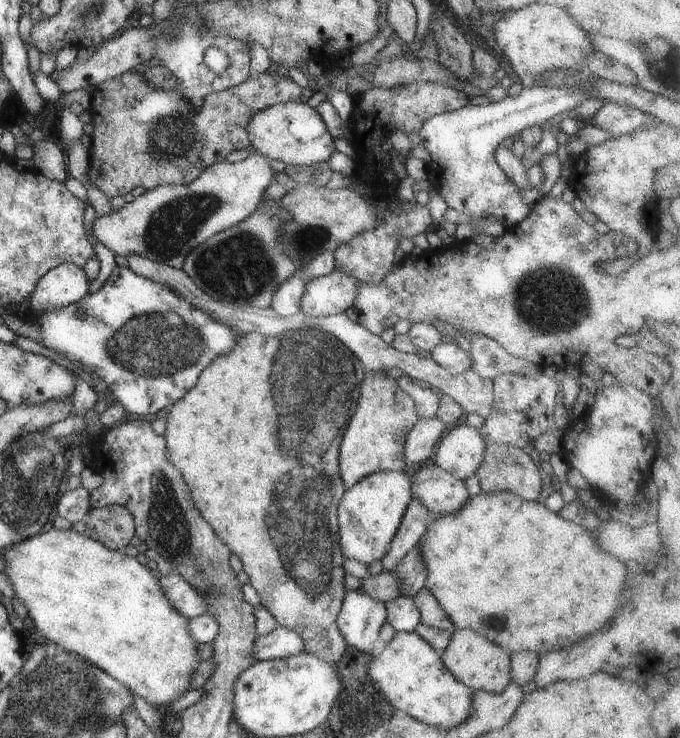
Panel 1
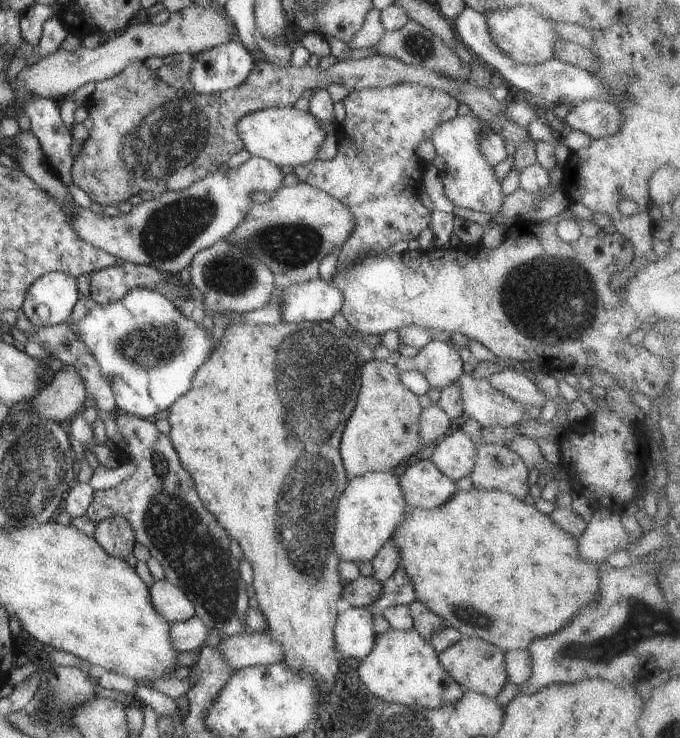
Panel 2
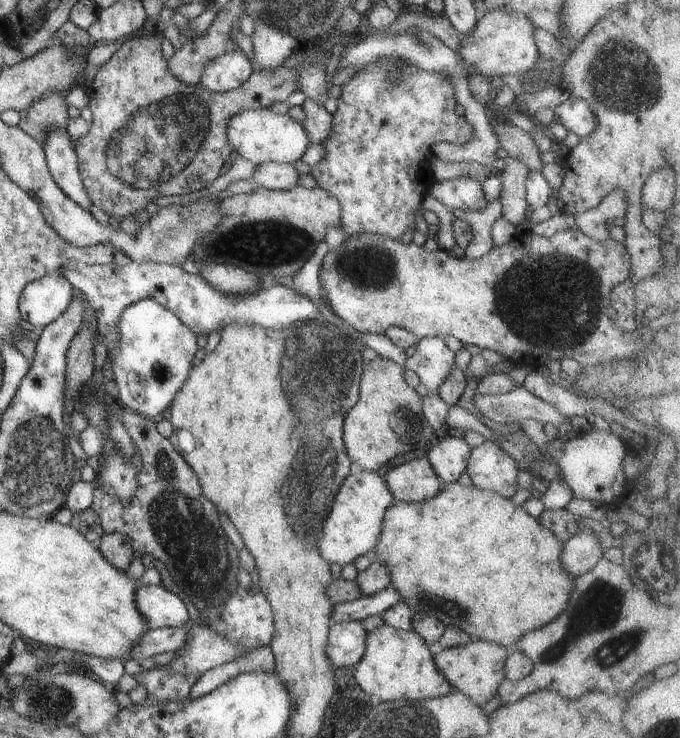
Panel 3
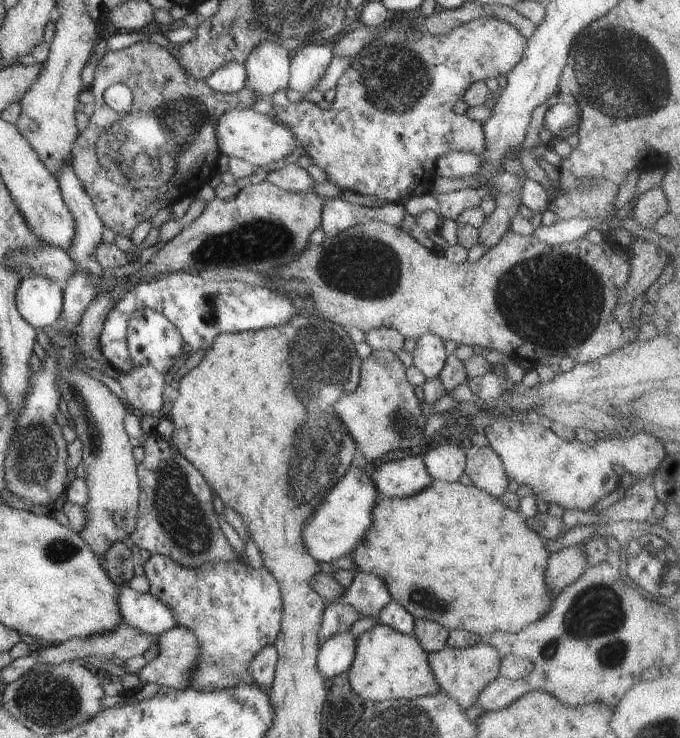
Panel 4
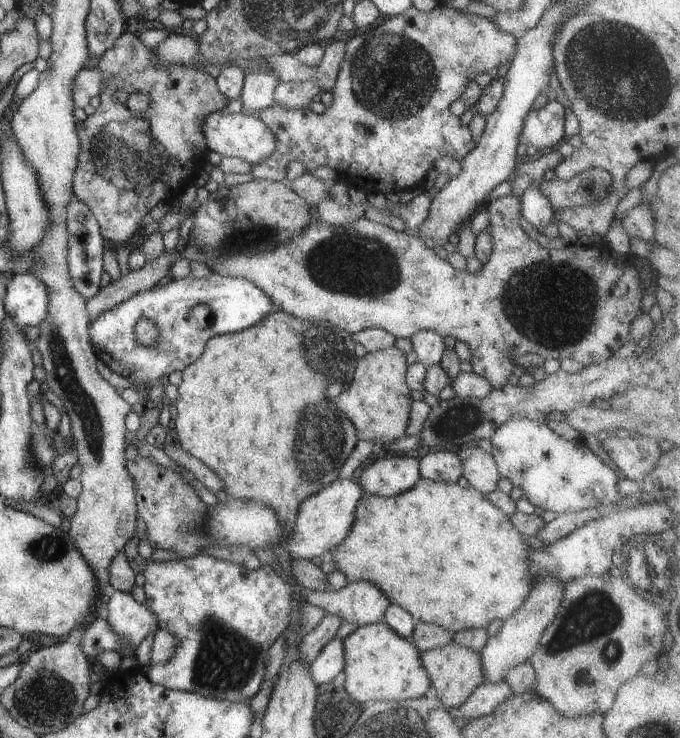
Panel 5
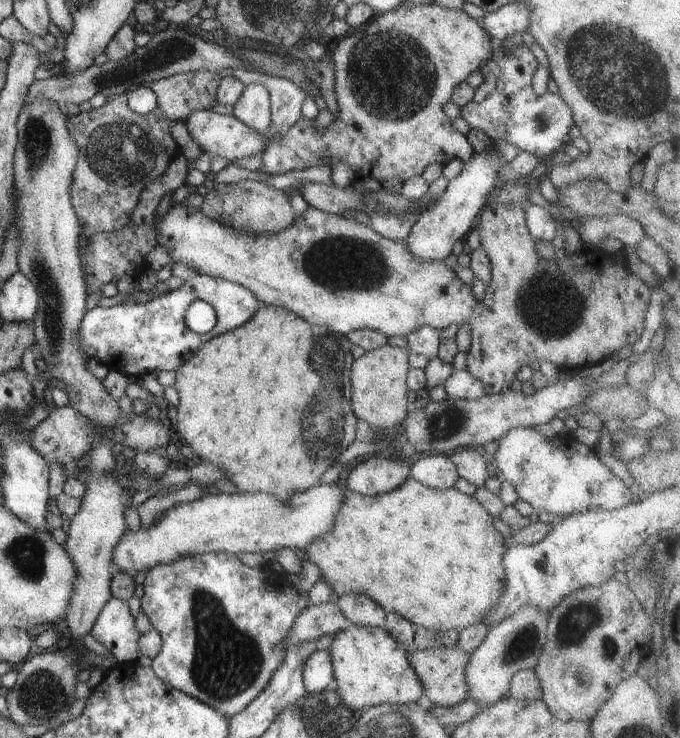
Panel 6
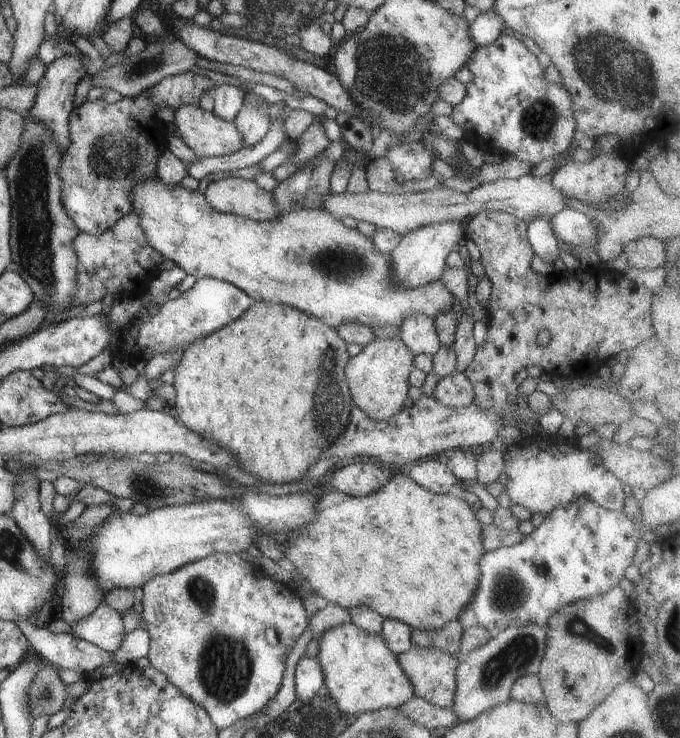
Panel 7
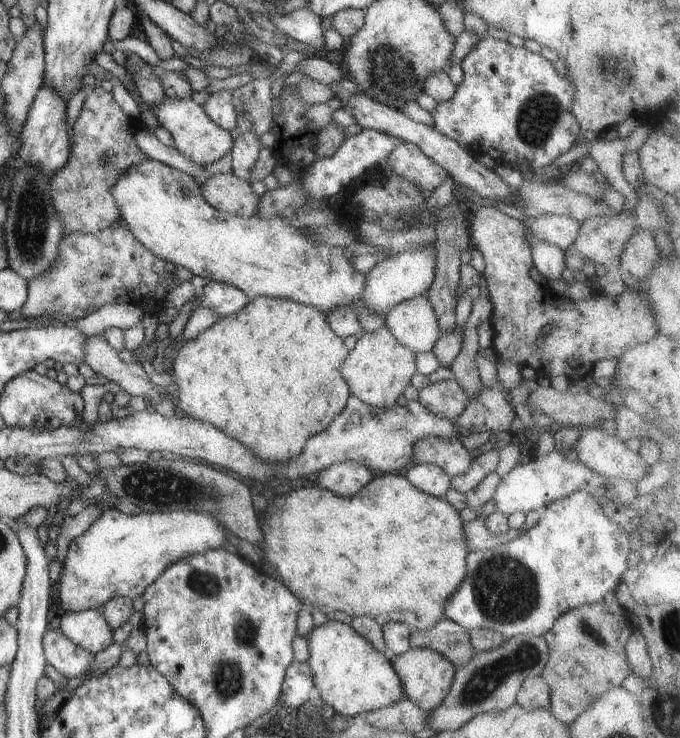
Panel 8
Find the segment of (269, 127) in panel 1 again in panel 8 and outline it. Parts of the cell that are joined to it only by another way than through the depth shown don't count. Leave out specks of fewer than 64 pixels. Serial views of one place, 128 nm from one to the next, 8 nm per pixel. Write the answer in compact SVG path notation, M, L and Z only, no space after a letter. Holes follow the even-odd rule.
M163 97L159 102L152 105L145 104L155 117L158 126L165 128L173 140L173 148L179 151L189 161L206 165L219 160L223 155L227 155L234 143L234 138L230 131L223 130L216 125L203 110L201 105L195 104L191 99L180 99Z

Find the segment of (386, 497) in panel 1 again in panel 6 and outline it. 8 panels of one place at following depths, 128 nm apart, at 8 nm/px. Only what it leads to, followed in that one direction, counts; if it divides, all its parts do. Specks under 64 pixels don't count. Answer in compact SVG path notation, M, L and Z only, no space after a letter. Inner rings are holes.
M334 483L317 484L291 495L288 501L280 501L267 493L218 493L203 494L202 497L188 503L179 503L163 511L147 527L140 525L137 530L124 530L119 542L112 550L111 562L114 571L120 571L129 577L137 572L147 572L155 565L168 565L181 557L197 553L261 553L267 550L289 547L304 550L314 538L329 532L334 525L336 510L342 501L342 492Z

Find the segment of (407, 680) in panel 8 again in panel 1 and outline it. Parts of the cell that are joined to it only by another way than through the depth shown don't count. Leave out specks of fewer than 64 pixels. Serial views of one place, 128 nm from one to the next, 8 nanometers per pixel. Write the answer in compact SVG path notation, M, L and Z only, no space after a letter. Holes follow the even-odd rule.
M456 629L453 632L445 650L440 654L440 659L447 670L472 691L499 694L511 681L510 654L499 645L469 629Z

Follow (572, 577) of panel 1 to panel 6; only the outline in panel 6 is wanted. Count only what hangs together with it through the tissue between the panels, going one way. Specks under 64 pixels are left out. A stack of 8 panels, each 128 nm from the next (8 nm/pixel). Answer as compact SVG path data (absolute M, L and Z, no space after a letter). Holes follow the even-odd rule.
M387 453L382 457L371 456L363 462L359 462L351 469L345 480L346 490L342 492L342 501L336 510L334 525L329 532L314 538L303 552L308 556L308 561L313 562L320 570L321 578L330 588L332 596L338 598L347 593L359 593L368 596L376 602L386 613L395 613L408 620L412 625L434 629L440 632L456 629L460 630L473 623L482 622L484 614L496 605L500 592L504 589L504 570L501 557L506 549L503 537L492 526L492 516L487 514L484 508L472 495L464 495L454 487L448 489L432 489L408 476L409 468L401 460L393 460Z

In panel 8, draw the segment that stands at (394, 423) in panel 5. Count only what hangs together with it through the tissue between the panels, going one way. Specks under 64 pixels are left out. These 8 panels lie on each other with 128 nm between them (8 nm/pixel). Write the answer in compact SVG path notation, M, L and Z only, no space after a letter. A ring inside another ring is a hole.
M385 325L371 332L362 332L340 366L341 376L350 394L369 406L381 408L395 404L395 399L402 394L415 371L416 355L399 344Z

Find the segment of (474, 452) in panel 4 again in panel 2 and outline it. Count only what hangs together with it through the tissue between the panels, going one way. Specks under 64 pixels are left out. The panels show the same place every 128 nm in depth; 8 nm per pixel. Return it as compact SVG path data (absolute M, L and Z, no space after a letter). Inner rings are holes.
M481 441L468 475L476 489L500 490L523 501L529 489L528 470L523 459L505 445Z

